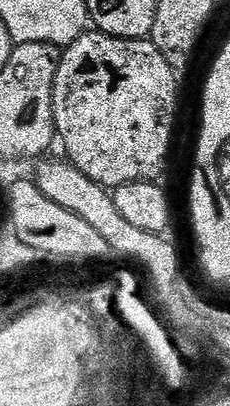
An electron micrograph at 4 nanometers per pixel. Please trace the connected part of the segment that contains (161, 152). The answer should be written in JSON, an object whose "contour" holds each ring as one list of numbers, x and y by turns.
{"contour":[[81,34,61,51,54,81,54,129,57,141,66,149,65,157,88,180,107,188,157,179,174,138,174,113,178,110,178,82,174,78,176,72,168,60,145,38]]}

